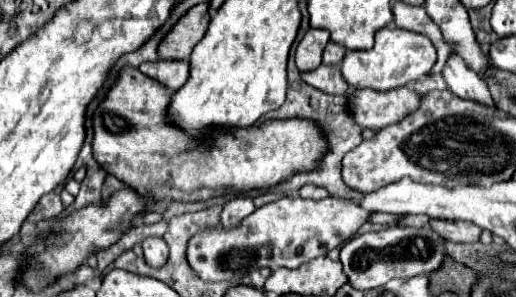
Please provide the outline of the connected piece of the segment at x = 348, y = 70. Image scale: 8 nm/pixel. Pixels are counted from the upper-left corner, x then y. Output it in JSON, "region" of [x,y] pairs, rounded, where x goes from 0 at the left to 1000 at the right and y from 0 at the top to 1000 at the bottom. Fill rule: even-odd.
{"region":[[[750,88],[727,114],[725,158],[709,175],[674,175],[659,215],[659,242],[667,269],[690,296],[721,296],[736,310],[752,310],[764,296],[779,296],[791,276],[806,276],[826,256],[845,209],[845,168],[826,121],[814,121],[795,101]]]}

